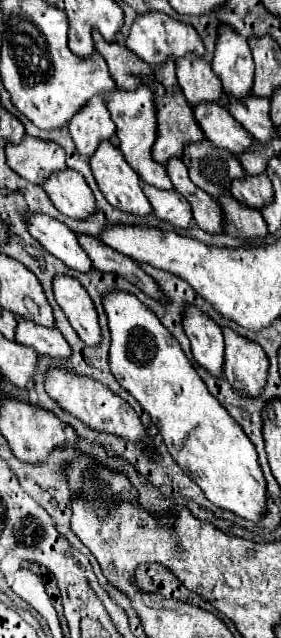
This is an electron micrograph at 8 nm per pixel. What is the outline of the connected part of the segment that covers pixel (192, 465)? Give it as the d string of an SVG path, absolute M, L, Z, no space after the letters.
M109 290L103 296L103 308L111 334L111 372L151 416L173 460L215 506L259 522L265 514L265 478L241 426L207 390L175 336L137 296Z

